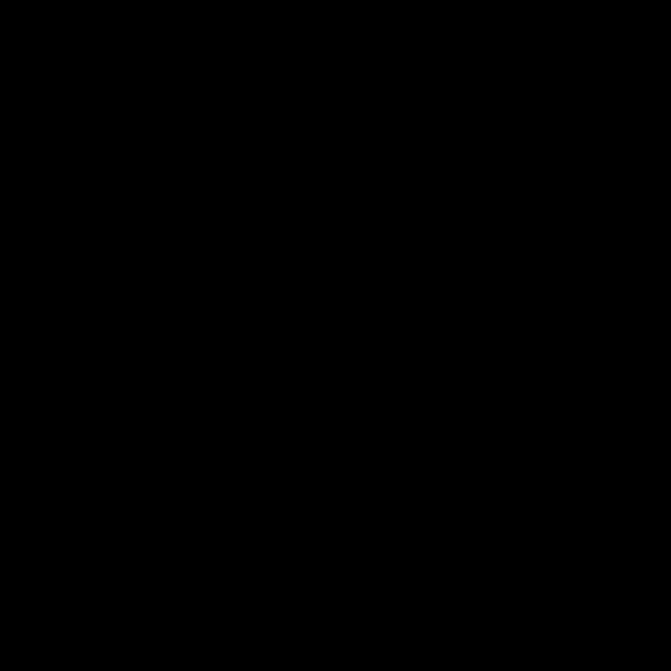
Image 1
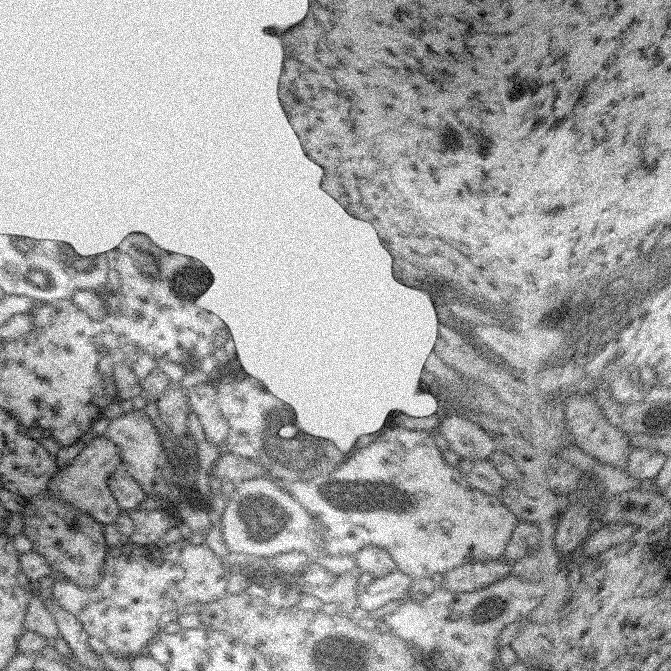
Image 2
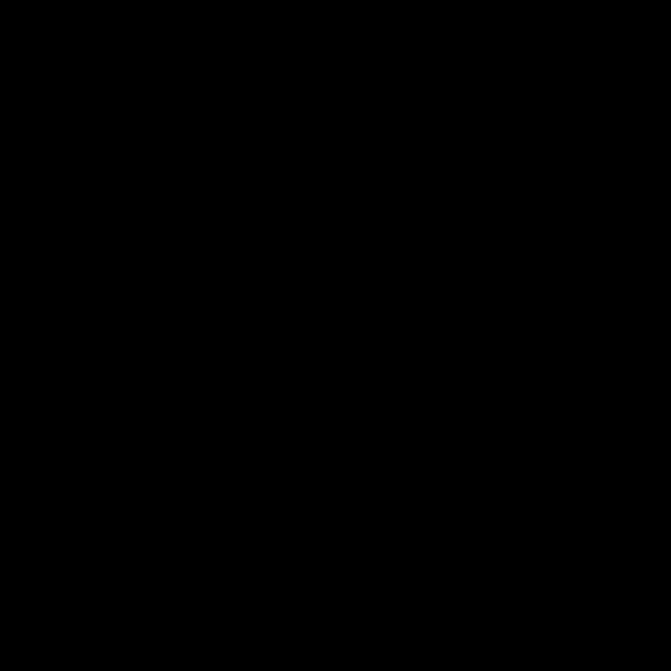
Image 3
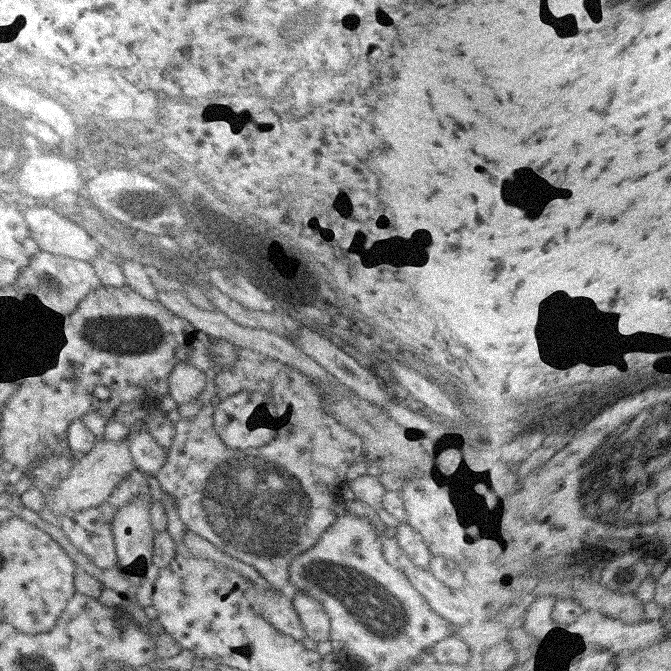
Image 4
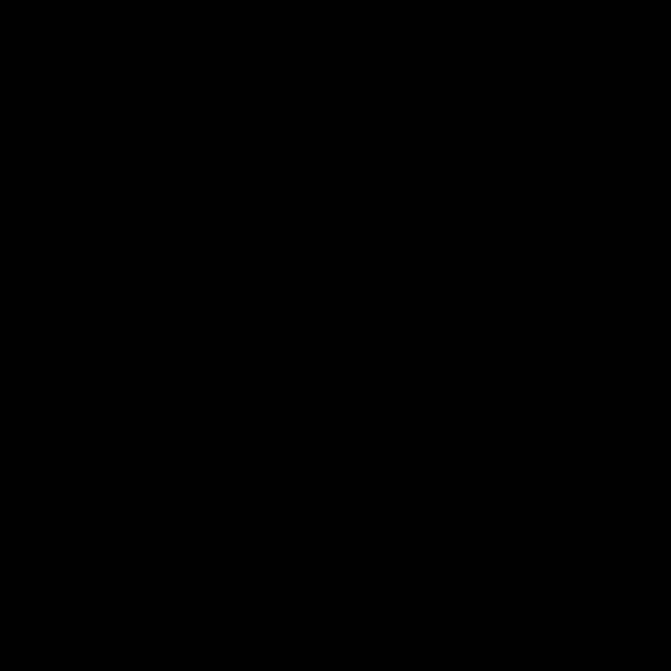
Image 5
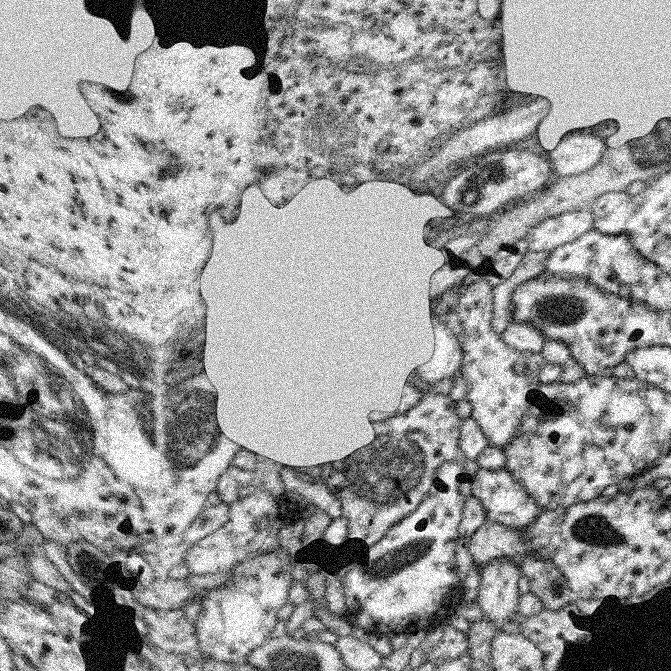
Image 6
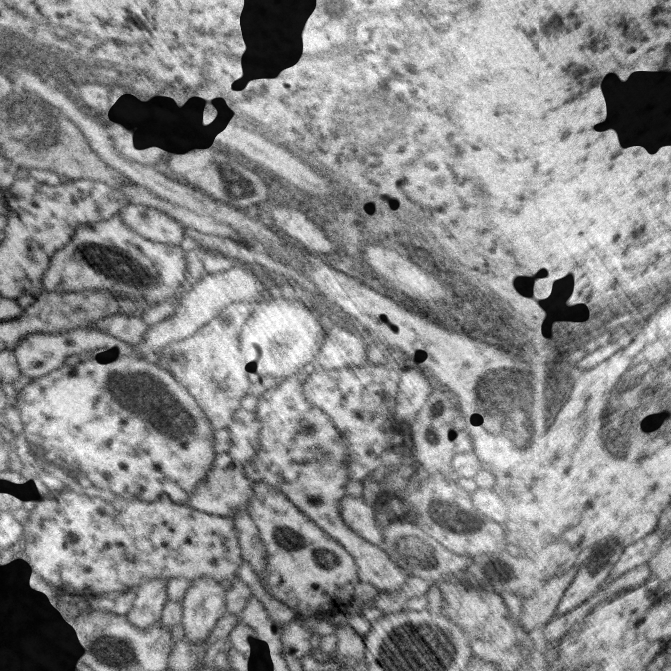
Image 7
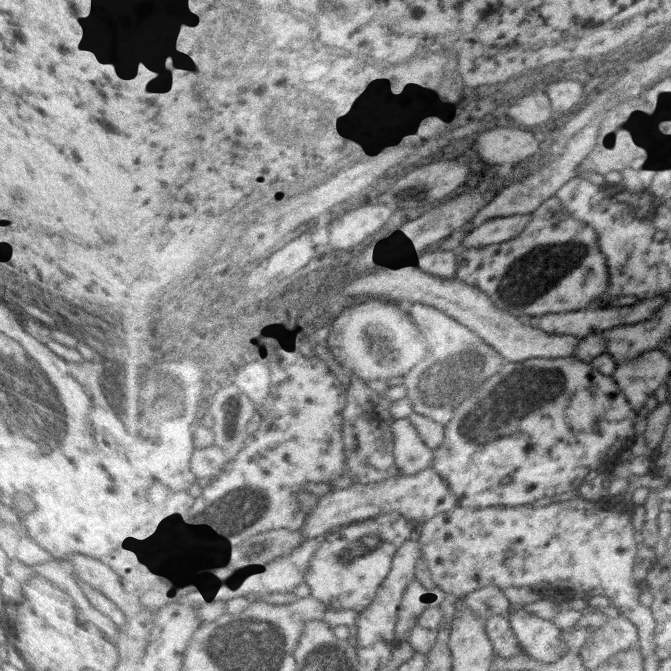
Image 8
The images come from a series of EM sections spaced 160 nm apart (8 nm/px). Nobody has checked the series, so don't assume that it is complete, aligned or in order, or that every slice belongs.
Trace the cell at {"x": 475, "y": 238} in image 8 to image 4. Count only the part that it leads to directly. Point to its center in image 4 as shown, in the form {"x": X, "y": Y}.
{"x": 53, "y": 233}

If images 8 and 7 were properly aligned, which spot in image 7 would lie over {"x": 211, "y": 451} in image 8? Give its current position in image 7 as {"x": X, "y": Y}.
{"x": 459, "y": 451}

